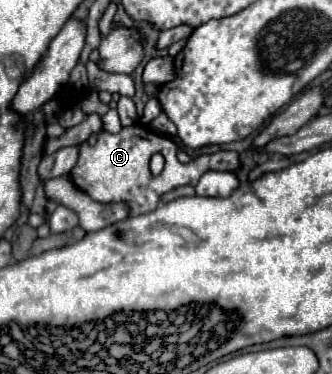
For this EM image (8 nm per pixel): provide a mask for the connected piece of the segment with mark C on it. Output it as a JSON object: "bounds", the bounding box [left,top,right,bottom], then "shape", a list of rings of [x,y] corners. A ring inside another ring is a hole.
{"bounds":[70,123,242,215],"shape":[[[136,123],[132,127],[124,127],[116,135],[102,131],[94,147],[82,143],[80,159],[70,171],[70,179],[78,189],[88,193],[94,201],[98,203],[126,201],[130,205],[130,215],[142,215],[142,213],[150,213],[152,209],[156,209],[164,193],[180,185],[196,185],[198,179],[210,169],[238,171],[240,167],[242,167],[240,155],[236,151],[218,151],[212,155],[200,155],[192,159],[188,165],[184,165],[176,159],[176,145],[172,139],[156,135],[150,129],[144,129],[144,125]],[[154,153],[162,153],[166,159],[164,171],[160,175],[150,173],[150,157]]]}

